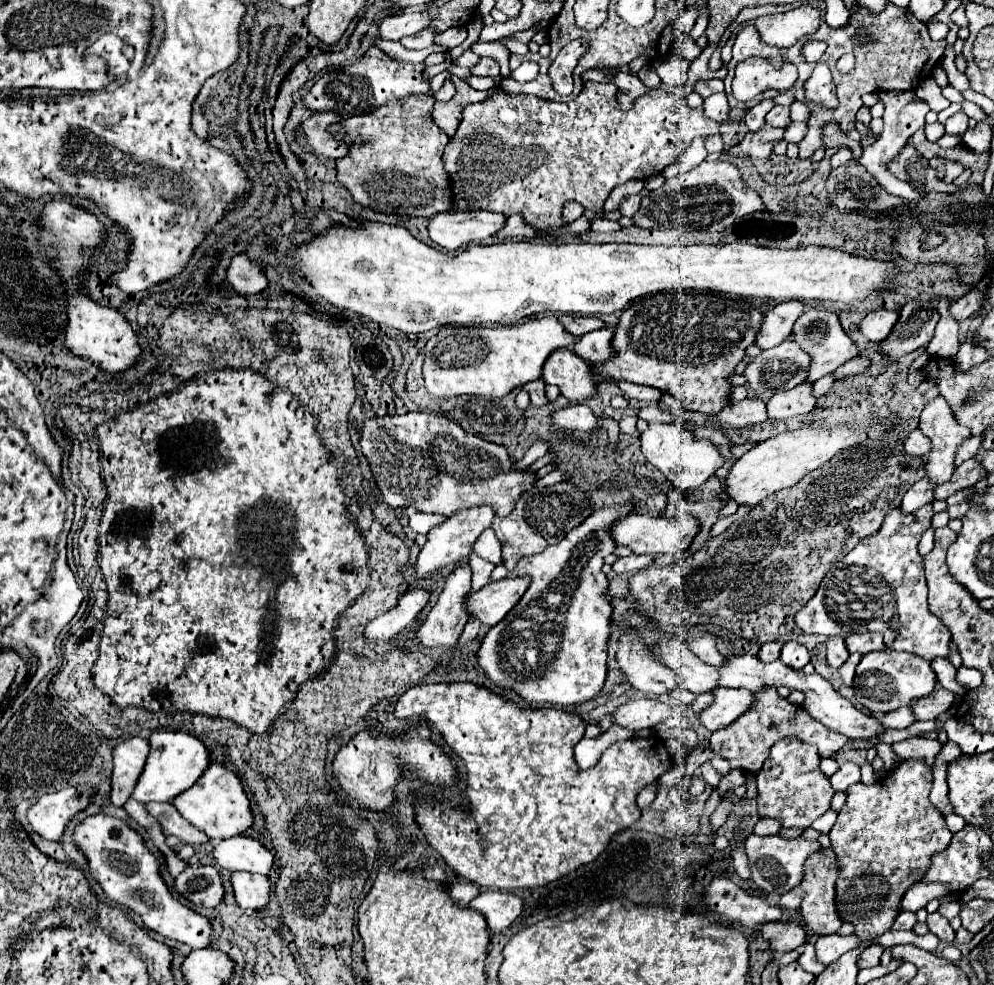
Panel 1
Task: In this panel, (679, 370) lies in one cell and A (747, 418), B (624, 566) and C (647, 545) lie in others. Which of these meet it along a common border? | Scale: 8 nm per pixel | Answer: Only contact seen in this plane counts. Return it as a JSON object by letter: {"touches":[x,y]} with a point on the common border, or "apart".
{"A":{"touches":[719,412]},"B":"apart","C":"apart"}

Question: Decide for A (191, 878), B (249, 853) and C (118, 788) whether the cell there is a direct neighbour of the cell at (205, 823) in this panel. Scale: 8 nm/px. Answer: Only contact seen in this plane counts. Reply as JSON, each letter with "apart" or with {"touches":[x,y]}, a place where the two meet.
{"A":"apart","B":{"touches":[231,836]},"C":"apart"}

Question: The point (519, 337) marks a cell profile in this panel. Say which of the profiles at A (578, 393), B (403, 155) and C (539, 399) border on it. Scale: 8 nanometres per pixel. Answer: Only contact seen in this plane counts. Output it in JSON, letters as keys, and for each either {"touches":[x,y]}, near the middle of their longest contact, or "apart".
{"A":{"touches":[551,354]},"B":"apart","C":{"touches":[529,382]}}

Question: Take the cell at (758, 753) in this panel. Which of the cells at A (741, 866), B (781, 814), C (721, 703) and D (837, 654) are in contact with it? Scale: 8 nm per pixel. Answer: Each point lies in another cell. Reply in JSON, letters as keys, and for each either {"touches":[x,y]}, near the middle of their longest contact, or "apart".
{"A":"apart","B":{"touches":[785,737]},"C":{"touches":[739,715]},"D":"apart"}

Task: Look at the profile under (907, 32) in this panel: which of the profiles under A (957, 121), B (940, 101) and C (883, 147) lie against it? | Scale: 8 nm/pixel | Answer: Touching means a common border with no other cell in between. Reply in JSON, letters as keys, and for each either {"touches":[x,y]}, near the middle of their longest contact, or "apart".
{"A":"apart","B":{"touches":[921,80]},"C":{"touches":[896,89]}}

